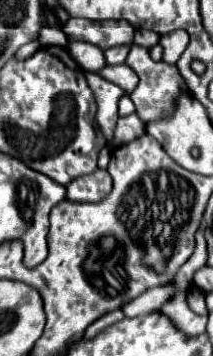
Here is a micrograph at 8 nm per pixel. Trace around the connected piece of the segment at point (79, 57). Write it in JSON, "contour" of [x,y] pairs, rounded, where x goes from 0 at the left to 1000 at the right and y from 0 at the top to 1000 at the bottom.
{"contour":[[[366,112],[319,118],[319,146],[404,202],[460,202],[460,191],[479,191],[479,180],[498,180],[479,140],[460,140],[432,124],[404,124],[404,118],[366,118]]]}

